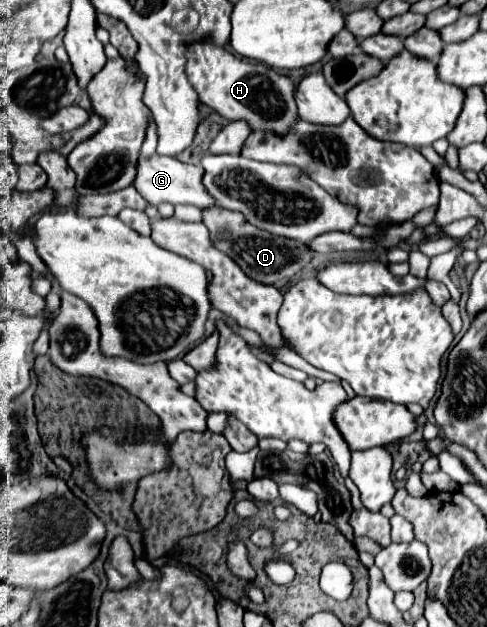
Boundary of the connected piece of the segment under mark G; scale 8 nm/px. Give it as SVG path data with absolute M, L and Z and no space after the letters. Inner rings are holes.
M153 155L151 159L141 159L137 167L137 179L133 187L151 203L171 203L171 205L195 205L199 209L209 209L215 207L217 201L209 195L209 191L203 185L203 167L197 165L187 165L177 161L175 157L163 157L163 155Z

